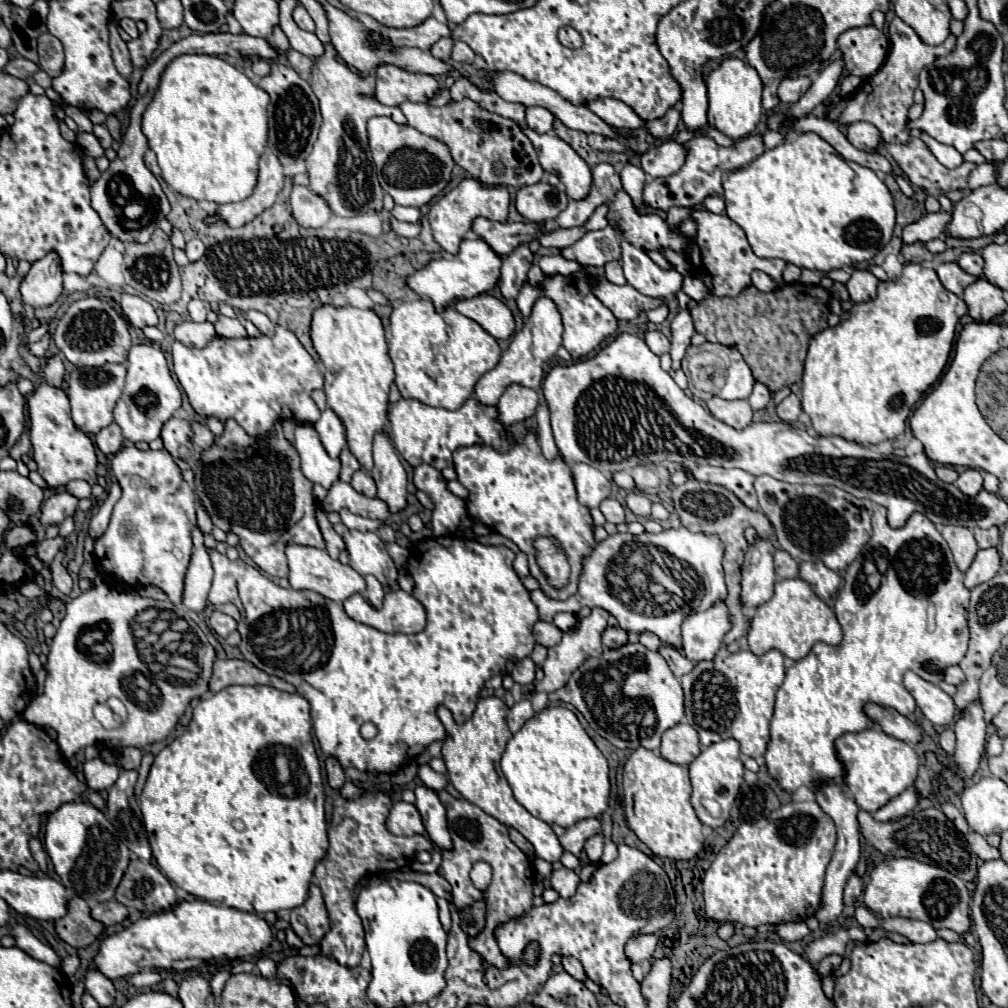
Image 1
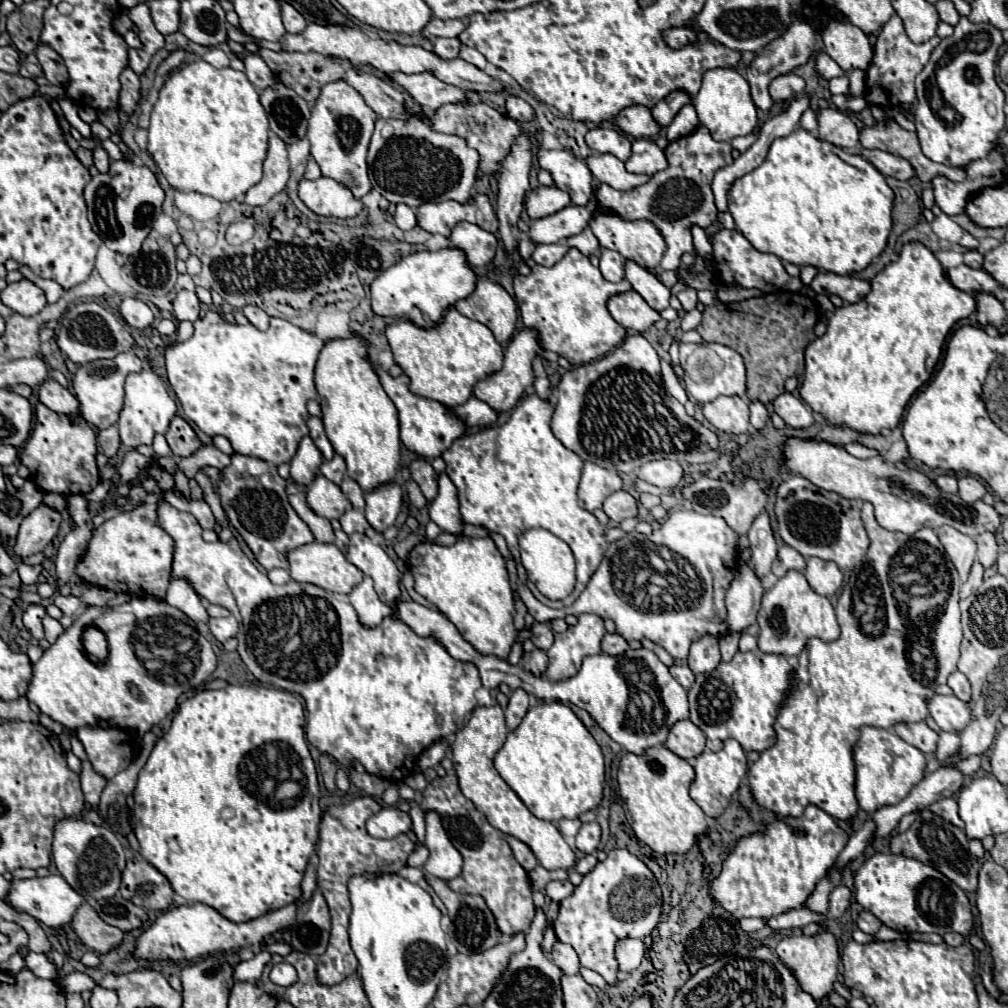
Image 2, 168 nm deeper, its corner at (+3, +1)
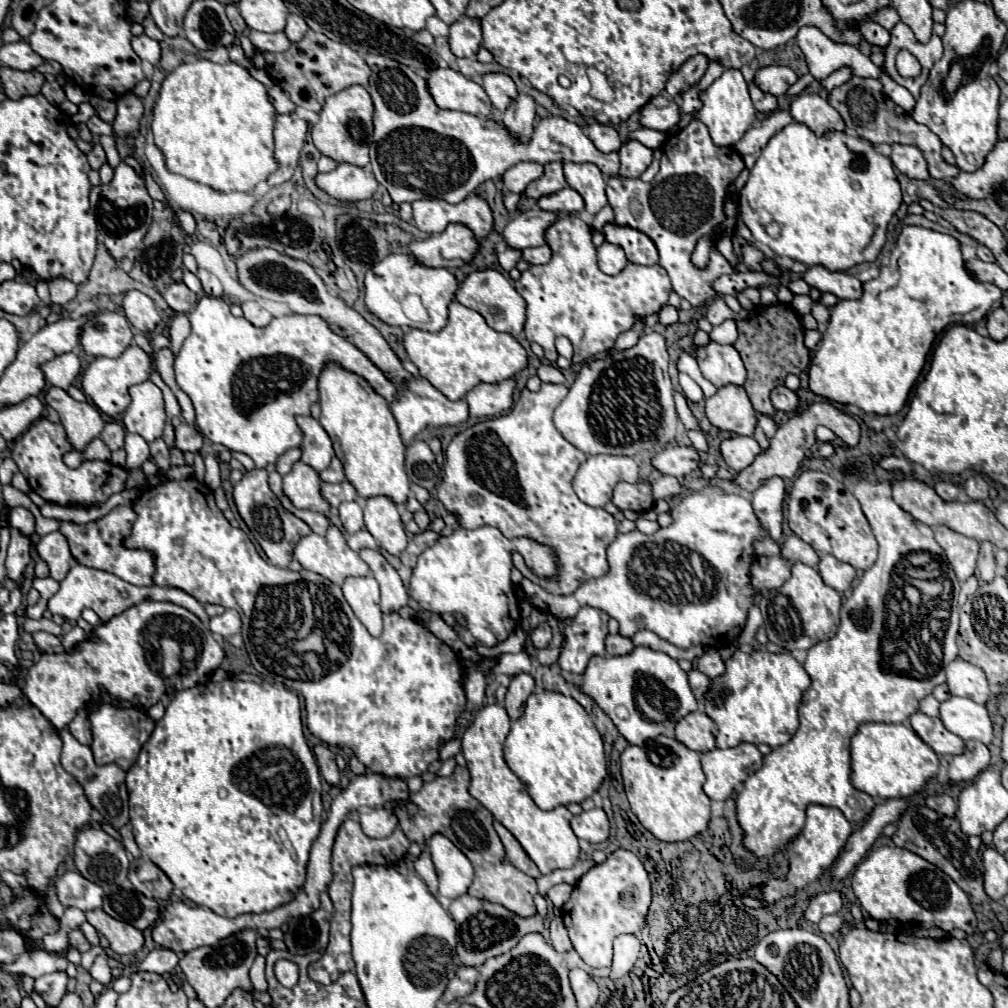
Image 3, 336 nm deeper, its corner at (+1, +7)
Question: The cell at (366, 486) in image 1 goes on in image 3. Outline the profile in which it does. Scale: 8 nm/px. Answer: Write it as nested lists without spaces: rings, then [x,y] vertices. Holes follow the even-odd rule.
[[[350,481],[342,483],[322,483],[322,495],[332,507],[338,507],[342,501],[358,501],[358,493]]]

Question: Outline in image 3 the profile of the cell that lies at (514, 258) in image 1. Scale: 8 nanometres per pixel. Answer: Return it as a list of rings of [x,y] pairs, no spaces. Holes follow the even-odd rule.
[[[520,93],[516,101],[502,113],[502,123],[520,137],[520,141],[528,141],[532,137],[532,129],[536,125],[536,103],[532,97]]]

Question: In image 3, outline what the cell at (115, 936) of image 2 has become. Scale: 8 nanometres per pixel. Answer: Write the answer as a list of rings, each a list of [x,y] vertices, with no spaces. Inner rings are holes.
[[[104,909],[86,911],[86,921],[106,937],[110,949],[118,955],[134,955],[144,945],[144,937],[138,929],[124,921],[112,919],[108,913],[104,913]]]

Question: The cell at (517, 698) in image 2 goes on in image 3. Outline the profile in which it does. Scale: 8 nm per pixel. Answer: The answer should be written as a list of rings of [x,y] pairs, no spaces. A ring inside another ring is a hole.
[[[522,673],[512,677],[512,683],[506,693],[506,703],[504,703],[512,721],[516,721],[524,713],[524,701],[530,697],[532,691],[534,691],[534,679],[530,675]]]

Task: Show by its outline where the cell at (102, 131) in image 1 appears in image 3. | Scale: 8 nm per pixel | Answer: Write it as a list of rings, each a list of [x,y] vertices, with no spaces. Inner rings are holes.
[[[98,115],[90,117],[86,125],[92,131],[92,135],[112,135],[112,125],[106,123],[106,121],[102,121]]]

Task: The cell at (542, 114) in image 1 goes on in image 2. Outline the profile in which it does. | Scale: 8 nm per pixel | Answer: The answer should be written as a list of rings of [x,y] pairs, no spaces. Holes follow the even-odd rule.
[[[516,95],[506,97],[506,101],[504,101],[504,109],[506,109],[506,115],[508,115],[510,119],[514,119],[514,121],[526,123],[526,121],[534,119],[534,111],[532,111],[532,107],[530,107],[524,99],[520,99],[520,97],[516,97]]]

